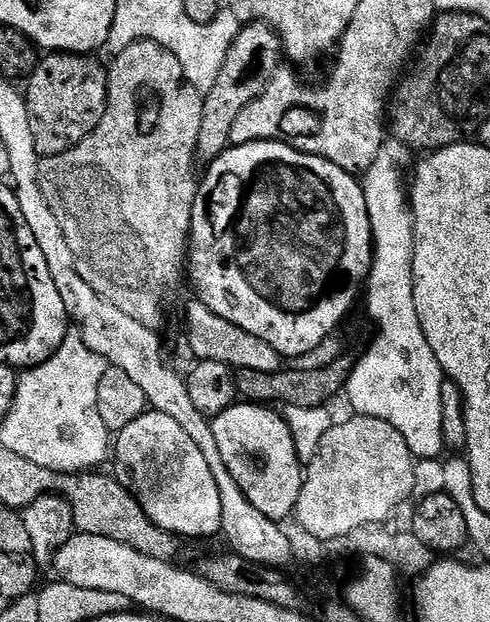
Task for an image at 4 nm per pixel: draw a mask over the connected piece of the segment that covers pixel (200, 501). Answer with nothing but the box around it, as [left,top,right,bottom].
[113,411,222,539]

